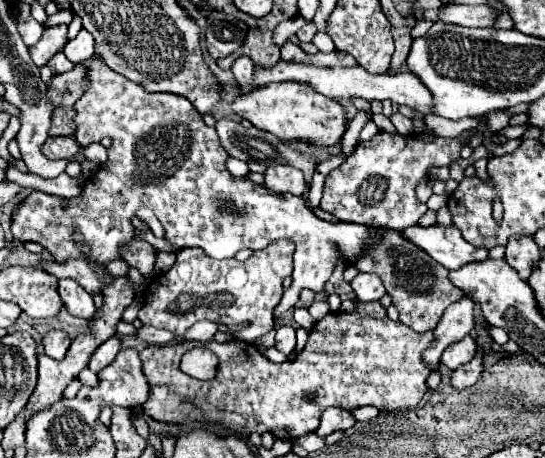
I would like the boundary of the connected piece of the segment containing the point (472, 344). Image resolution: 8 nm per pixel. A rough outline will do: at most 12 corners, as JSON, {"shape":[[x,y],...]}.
{"shape":[[471,336],[443,352],[443,364],[455,370],[475,356],[477,342]]}

